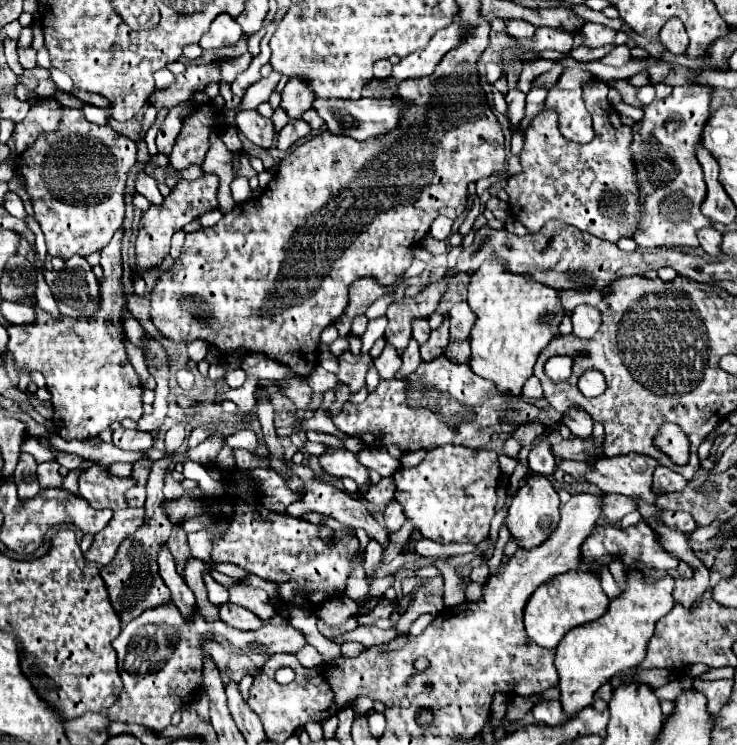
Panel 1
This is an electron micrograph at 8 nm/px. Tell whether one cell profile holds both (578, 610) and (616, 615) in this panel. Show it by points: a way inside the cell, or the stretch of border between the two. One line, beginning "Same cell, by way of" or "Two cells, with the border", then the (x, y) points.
Two cells, with the border (555, 650), (568, 631), (603, 617), (606, 611), (608, 611), (611, 602)

